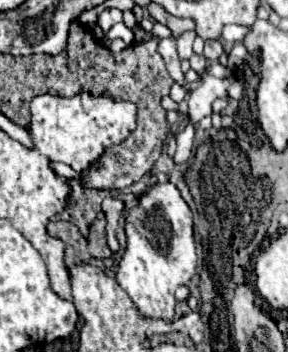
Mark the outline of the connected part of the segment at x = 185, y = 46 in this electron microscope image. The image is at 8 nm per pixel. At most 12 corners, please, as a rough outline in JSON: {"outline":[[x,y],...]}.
{"outline":[[196,31],[176,39],[180,59],[190,59]]}

